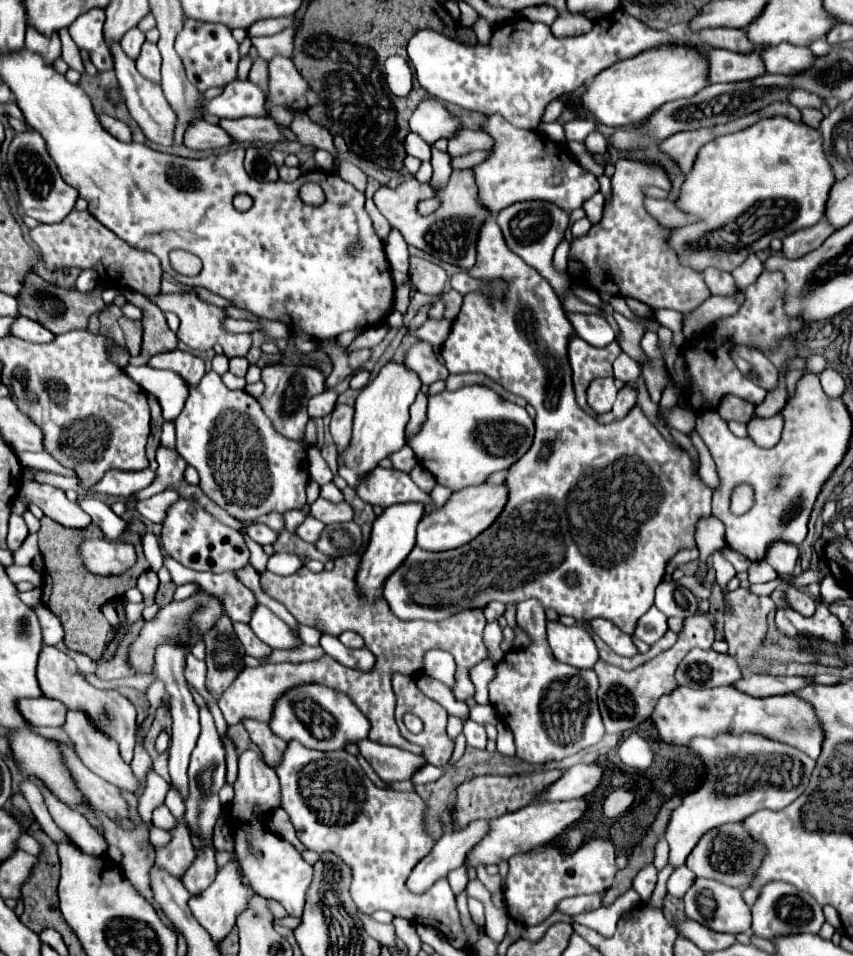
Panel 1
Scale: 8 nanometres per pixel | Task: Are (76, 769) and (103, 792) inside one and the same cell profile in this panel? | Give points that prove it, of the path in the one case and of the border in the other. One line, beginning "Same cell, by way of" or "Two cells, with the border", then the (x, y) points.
Same cell, by way of (90, 781)

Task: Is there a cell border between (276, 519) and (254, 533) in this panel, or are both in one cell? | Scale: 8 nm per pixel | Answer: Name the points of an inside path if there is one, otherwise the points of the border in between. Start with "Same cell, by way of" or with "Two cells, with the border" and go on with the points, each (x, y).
Two cells, with the border (255, 522), (268, 524), (268, 527), (271, 527), (274, 531), (276, 531), (276, 533), (279, 534)

